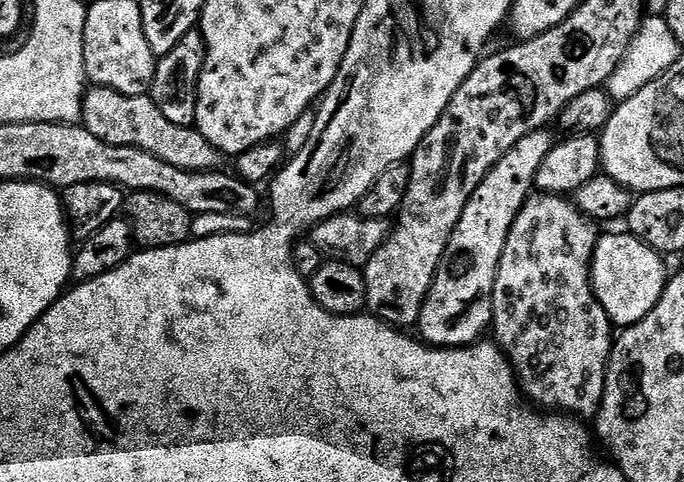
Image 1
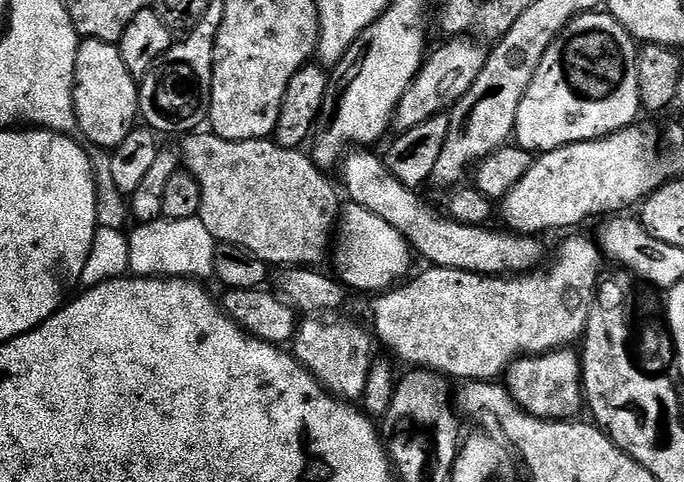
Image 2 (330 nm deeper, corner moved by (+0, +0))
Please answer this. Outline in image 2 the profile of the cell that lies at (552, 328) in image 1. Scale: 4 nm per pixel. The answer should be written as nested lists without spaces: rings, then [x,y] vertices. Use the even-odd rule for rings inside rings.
[[[556,349],[513,361],[504,374],[504,384],[524,412],[543,420],[575,419],[584,408],[583,371],[579,353],[573,349]]]

